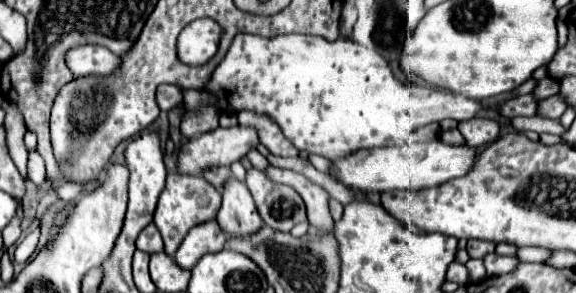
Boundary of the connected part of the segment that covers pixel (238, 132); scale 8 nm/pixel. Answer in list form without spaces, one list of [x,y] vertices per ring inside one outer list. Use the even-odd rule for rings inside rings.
[[[231,127],[231,129],[213,129],[209,133],[203,133],[199,137],[193,137],[191,141],[185,141],[183,147],[177,153],[177,171],[185,175],[201,175],[207,169],[221,167],[221,165],[231,165],[239,161],[241,157],[247,155],[249,149],[253,149],[259,143],[257,131],[251,127]]]

